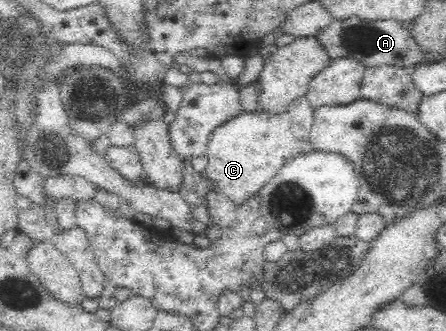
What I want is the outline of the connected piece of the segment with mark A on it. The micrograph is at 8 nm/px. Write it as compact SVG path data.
M350 16L345 20L334 20L329 26L315 31L317 40L324 45L331 59L352 58L365 67L379 64L397 65L401 68L413 68L423 62L423 53L402 23L393 19L369 21L358 16Z

